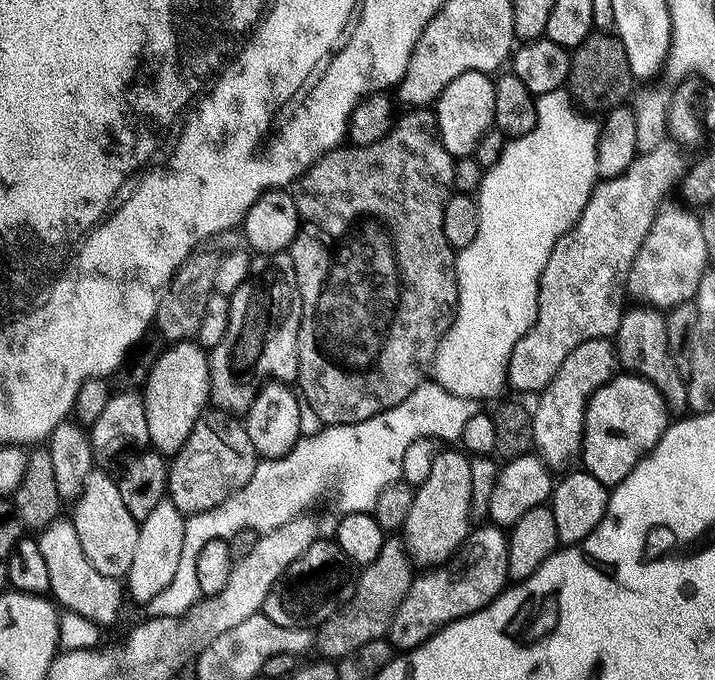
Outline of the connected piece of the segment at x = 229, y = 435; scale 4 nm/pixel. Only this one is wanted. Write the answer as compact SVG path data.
M205 410L198 422L194 422L194 430L190 430L190 438L186 438L182 450L171 457L167 499L185 517L210 510L244 486L259 461L248 432L237 417L219 410Z

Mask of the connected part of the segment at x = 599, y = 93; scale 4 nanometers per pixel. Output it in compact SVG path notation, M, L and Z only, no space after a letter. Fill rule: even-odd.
M602 30L593 31L573 49L571 57L566 88L569 96L581 109L592 114L607 114L628 102L627 98L636 79L626 61L626 50L619 36Z

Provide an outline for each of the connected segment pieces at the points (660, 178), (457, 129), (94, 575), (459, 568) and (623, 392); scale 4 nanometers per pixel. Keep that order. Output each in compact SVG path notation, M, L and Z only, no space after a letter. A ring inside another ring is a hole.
M669 138L649 152L642 152L629 164L621 176L610 176L601 179L592 189L592 196L586 202L582 214L576 219L576 224L554 246L550 258L546 262L540 276L540 294L536 321L528 333L514 346L512 358L508 361L508 384L520 392L539 394L544 387L558 374L558 366L566 362L566 354L574 350L582 342L590 342L594 338L607 340L615 337L618 322L626 311L626 285L628 271L634 262L634 254L638 254L638 246L642 246L642 238L650 230L656 213L665 203L668 191L677 187L686 175L684 164L685 149Z
M467 72L466 74L458 74L458 78L454 78L454 82L450 82L450 86L446 86L440 92L440 96L436 99L434 105L436 114L436 122L440 127L440 140L446 146L446 150L454 158L471 157L475 153L478 142L482 142L482 138L487 132L493 131L494 121L496 118L496 81L489 73L486 72Z
M57 518L50 522L45 528L39 529L35 541L38 550L42 552L43 561L46 562L51 599L65 613L73 612L92 624L110 623L116 616L116 607L120 604L121 581L115 576L100 573L91 564L90 558L86 558L82 542L78 542L78 530L74 530L71 519Z
M491 523L476 526L460 543L459 553L450 557L445 564L421 571L406 590L394 622L390 622L387 641L396 650L416 648L448 624L473 616L491 600L498 598L509 587L508 538L505 529Z
M616 374L606 381L590 398L584 419L584 437L579 459L584 460L583 471L594 474L598 482L615 486L634 470L640 459L668 429L670 413L662 394L646 378L631 374Z

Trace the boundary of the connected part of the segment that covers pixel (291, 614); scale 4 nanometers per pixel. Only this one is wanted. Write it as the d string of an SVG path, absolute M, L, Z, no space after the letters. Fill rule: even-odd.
M318 538L270 586L270 594L266 594L266 602L262 615L270 618L270 622L278 626L291 628L306 628L315 630L325 624L332 617L333 612L339 612L344 603L352 597L354 591L353 581L348 580L344 555L336 544L335 539Z

